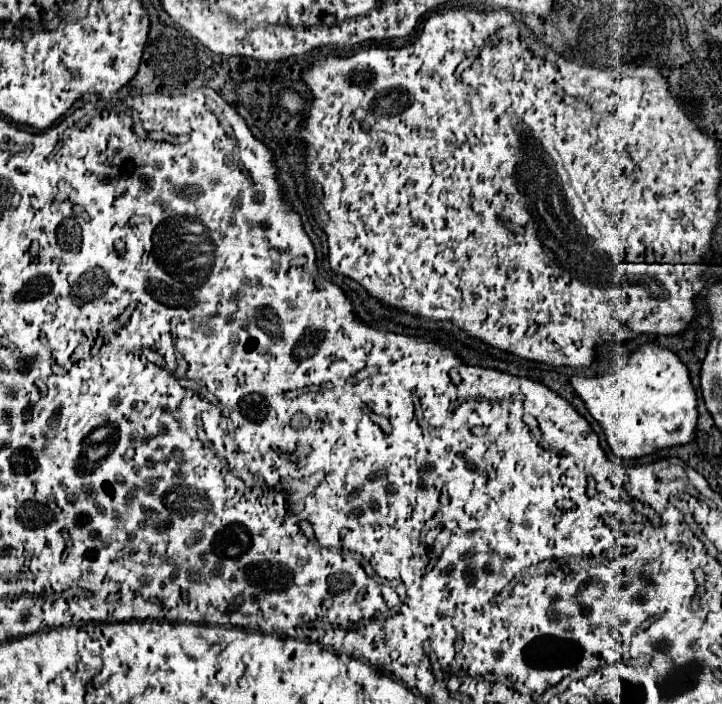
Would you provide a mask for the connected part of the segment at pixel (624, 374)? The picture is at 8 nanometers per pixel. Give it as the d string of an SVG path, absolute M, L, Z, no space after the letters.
M646 342L646 344L636 346L628 356L628 366L622 366L622 368L612 370L602 376L574 374L570 378L570 384L572 384L574 392L584 400L592 418L606 432L607 443L614 455L620 456L622 460L640 458L658 448L686 444L694 438L698 412L696 412L696 390L690 382L688 368L678 358L678 354L674 354L672 350L668 350L656 342Z

